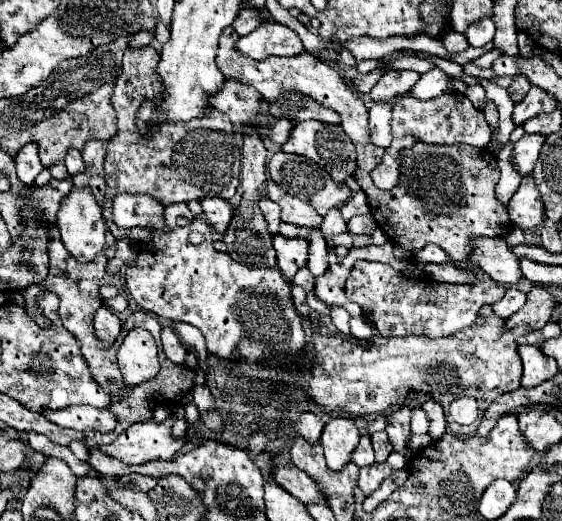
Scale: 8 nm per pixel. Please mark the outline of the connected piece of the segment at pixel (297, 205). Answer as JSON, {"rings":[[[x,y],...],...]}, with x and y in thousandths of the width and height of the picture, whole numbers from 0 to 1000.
{"rings":[[[479,345],[479,357],[475,357],[475,376],[493,388],[500,399],[504,399],[504,426],[518,426],[518,430],[532,430],[532,434],[546,434],[546,438],[557,438],[557,434],[571,434],[575,426],[575,415],[568,415],[550,392],[536,388],[532,380],[518,380],[514,372],[507,372],[489,349]]]}

